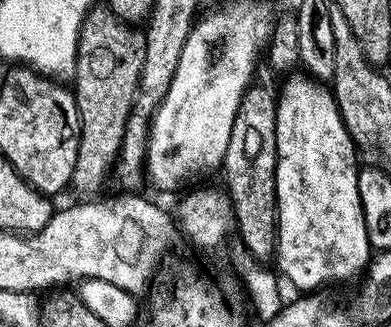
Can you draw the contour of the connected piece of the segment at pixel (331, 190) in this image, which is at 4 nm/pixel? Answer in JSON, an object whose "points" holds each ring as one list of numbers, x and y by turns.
{"points":[[290,74,284,77,285,84,279,88,277,101,277,117,275,118,275,142,277,143,277,169,275,170,275,192,277,194,277,247,275,249,275,268,282,277,285,276,294,284,295,287,301,288,302,293,309,294,314,290,321,290,324,284,341,284,344,280,349,280,352,276,360,277,364,273,370,259,371,247,368,240,367,226,364,220,364,208,360,202,359,178,357,177,359,162,357,155,359,149,353,143,351,134,343,122,341,112,337,108,337,100,332,91,322,81,308,75]]}

